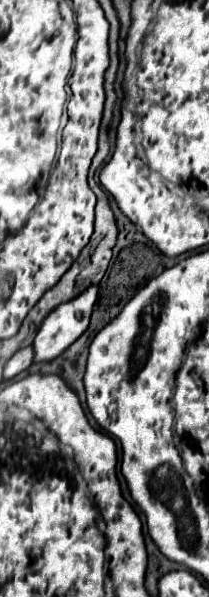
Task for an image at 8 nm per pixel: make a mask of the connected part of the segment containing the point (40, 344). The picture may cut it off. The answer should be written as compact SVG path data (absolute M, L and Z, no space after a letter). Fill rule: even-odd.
M88 287L88 291L68 303L62 303L42 321L32 341L34 363L56 359L86 331L96 297L98 287Z

